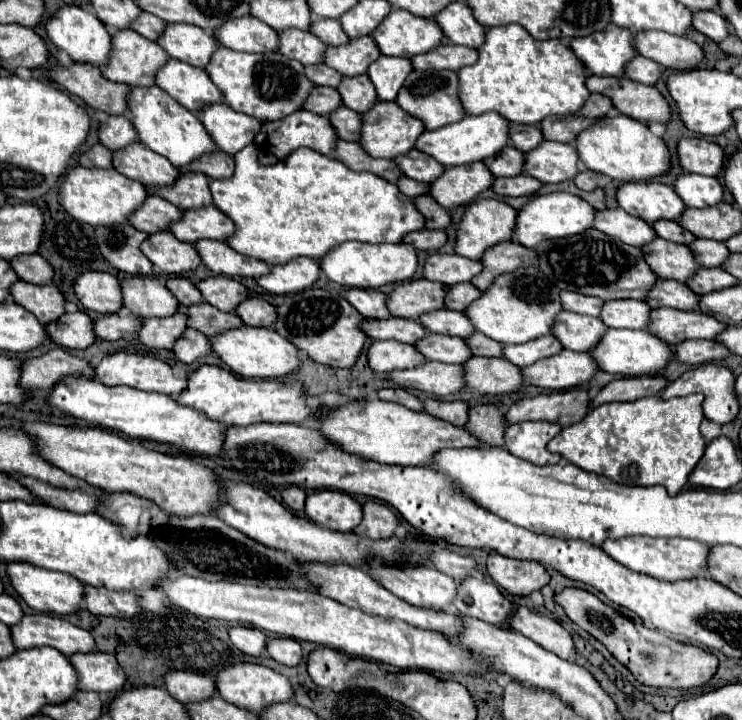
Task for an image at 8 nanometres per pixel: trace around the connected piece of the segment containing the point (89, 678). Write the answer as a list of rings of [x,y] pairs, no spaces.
[[[88,652],[68,658],[80,676],[80,690],[90,692],[122,692],[126,686],[126,672],[112,654]]]

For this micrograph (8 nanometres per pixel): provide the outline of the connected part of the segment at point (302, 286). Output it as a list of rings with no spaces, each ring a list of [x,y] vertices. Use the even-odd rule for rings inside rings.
[[[292,260],[284,266],[274,266],[270,274],[256,282],[270,294],[292,294],[310,288],[320,278],[320,264],[316,260]]]

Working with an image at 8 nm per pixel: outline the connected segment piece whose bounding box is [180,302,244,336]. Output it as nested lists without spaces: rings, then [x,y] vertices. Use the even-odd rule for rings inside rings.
[[[206,302],[194,304],[190,308],[180,306],[180,312],[184,312],[188,316],[188,326],[190,328],[200,330],[206,336],[216,336],[216,334],[228,332],[232,328],[242,328],[244,326],[240,316],[220,312],[218,308],[214,308],[212,304],[206,304]]]

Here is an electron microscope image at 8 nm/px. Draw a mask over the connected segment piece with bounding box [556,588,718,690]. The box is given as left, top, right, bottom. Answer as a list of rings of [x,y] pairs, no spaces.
[[[564,588],[562,592],[556,594],[556,602],[564,608],[564,612],[574,624],[578,624],[588,634],[592,634],[596,640],[600,640],[608,648],[608,652],[620,664],[624,664],[634,674],[634,678],[642,684],[656,686],[656,688],[684,688],[686,690],[686,688],[706,684],[718,668],[718,660],[712,652],[706,652],[692,644],[676,642],[658,630],[648,630],[644,626],[636,628],[632,620],[624,618],[614,608],[600,602],[594,594],[582,588]]]

